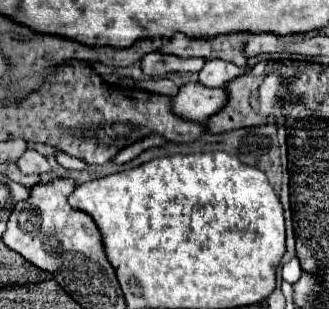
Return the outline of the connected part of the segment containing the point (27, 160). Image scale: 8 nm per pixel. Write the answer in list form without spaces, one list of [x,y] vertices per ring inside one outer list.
[[[26,150],[26,154],[22,154],[18,158],[18,166],[20,166],[20,170],[24,174],[40,174],[40,176],[44,176],[44,174],[50,172],[48,160],[36,150]]]

